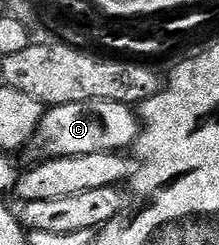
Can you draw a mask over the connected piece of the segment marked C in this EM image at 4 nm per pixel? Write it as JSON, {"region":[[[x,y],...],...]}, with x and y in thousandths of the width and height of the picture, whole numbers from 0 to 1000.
{"region":[[[411,408],[315,433],[242,433],[201,453],[178,527],[123,592],[114,633],[142,661],[174,661],[237,637],[562,620],[612,592],[639,518],[621,445],[553,416]]]}

